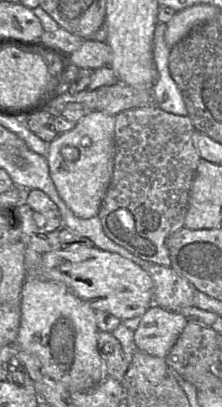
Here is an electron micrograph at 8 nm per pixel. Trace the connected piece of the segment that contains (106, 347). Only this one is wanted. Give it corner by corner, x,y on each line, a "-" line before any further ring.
99,330
97,341
106,374
122,383
132,356
124,352
121,344
111,332

